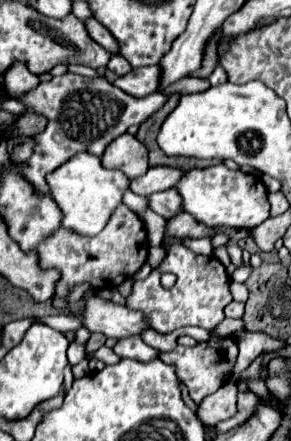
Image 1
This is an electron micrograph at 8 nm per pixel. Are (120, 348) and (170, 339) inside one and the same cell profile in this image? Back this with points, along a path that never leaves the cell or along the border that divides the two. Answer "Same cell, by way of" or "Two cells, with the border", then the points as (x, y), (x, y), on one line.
Two cells, with the border (142, 337), (142, 339), (149, 346), (153, 346), (153, 348), (158, 348), (162, 353)

